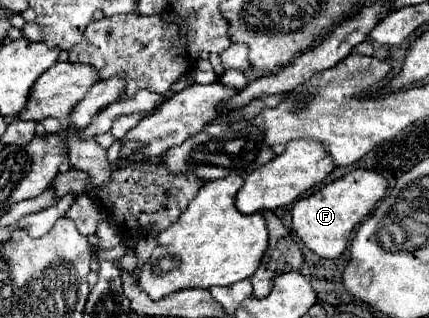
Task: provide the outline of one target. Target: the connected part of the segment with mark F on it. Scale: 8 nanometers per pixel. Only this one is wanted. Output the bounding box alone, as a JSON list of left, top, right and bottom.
[291,168,387,258]

